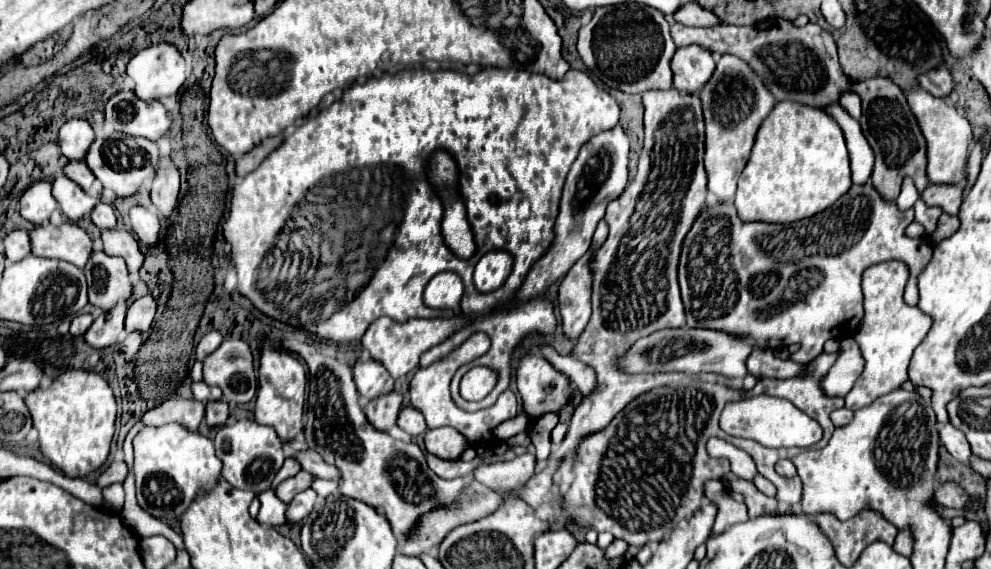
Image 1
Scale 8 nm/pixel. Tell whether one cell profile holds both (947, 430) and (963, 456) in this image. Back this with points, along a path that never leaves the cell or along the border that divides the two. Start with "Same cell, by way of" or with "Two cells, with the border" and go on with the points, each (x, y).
Same cell, by way of (955, 443)

